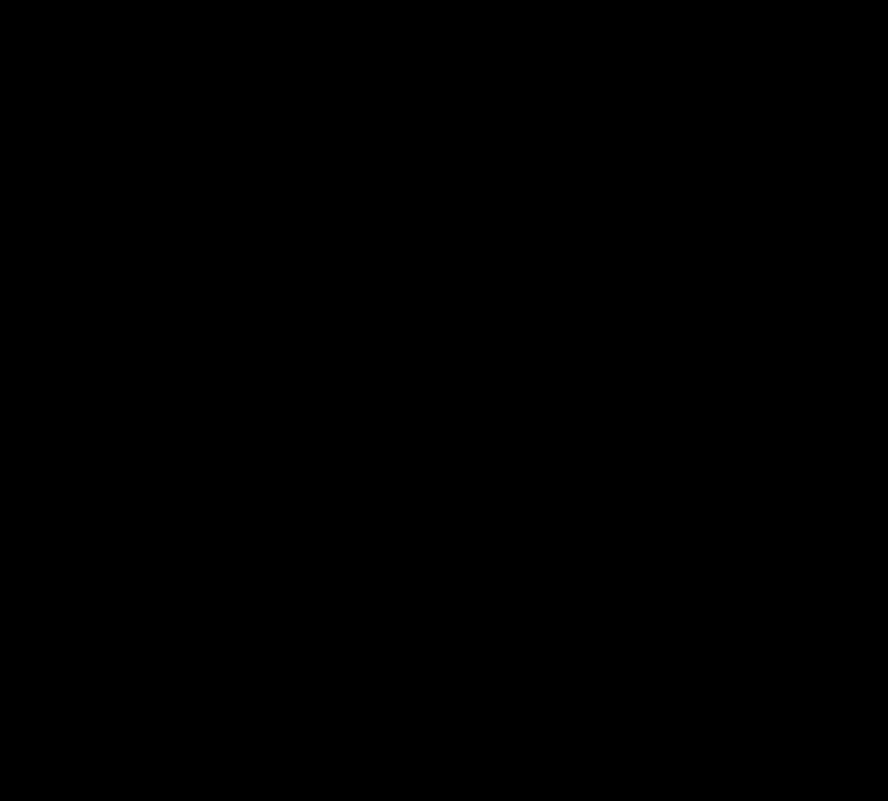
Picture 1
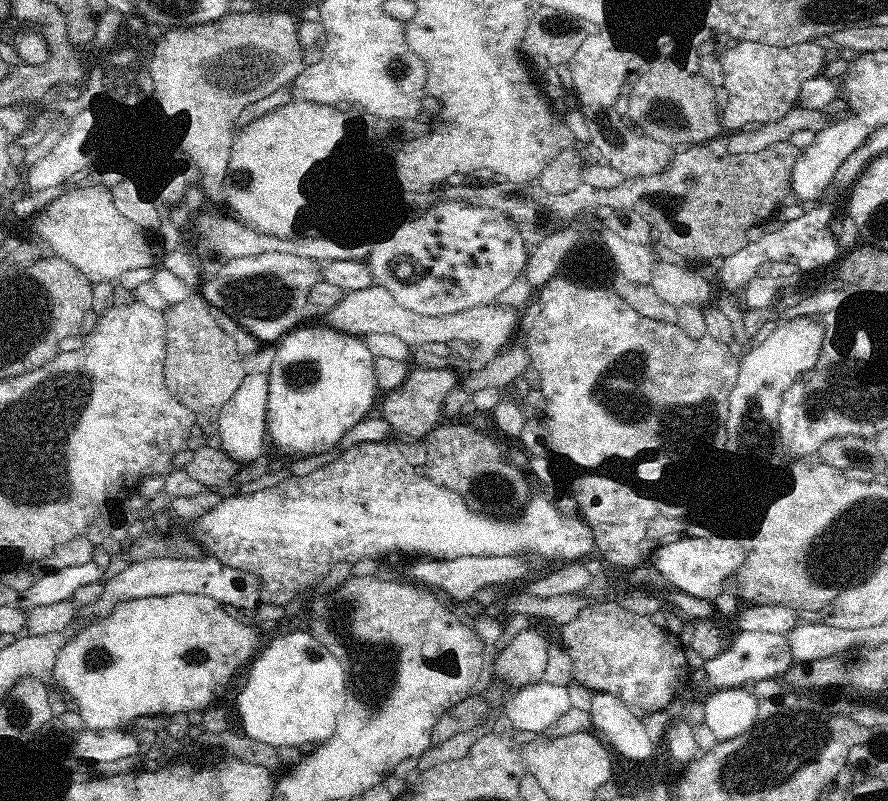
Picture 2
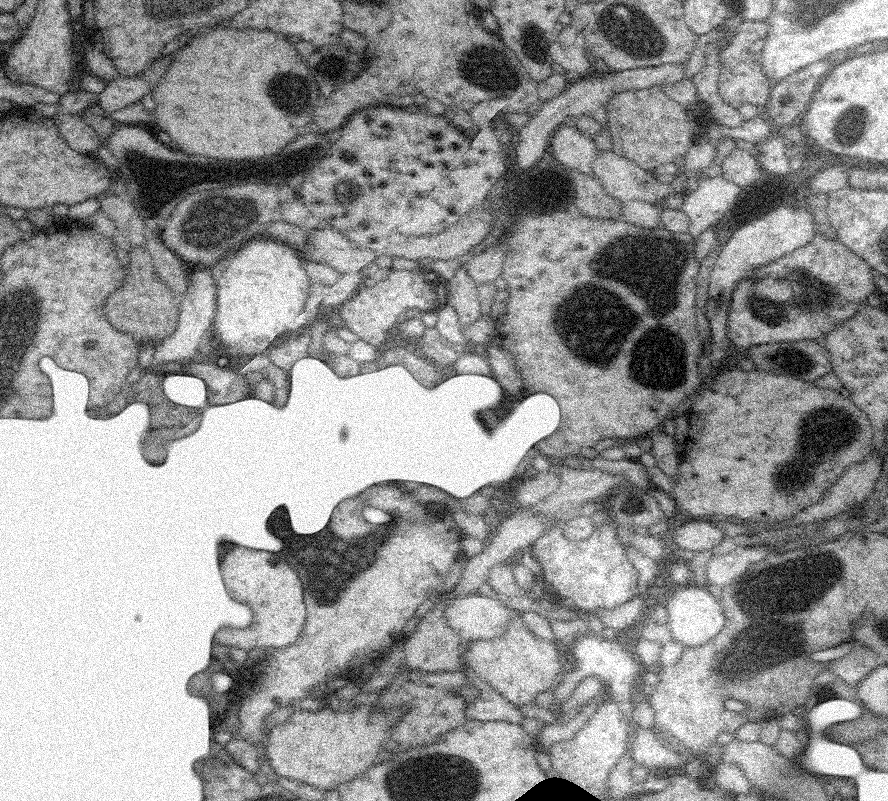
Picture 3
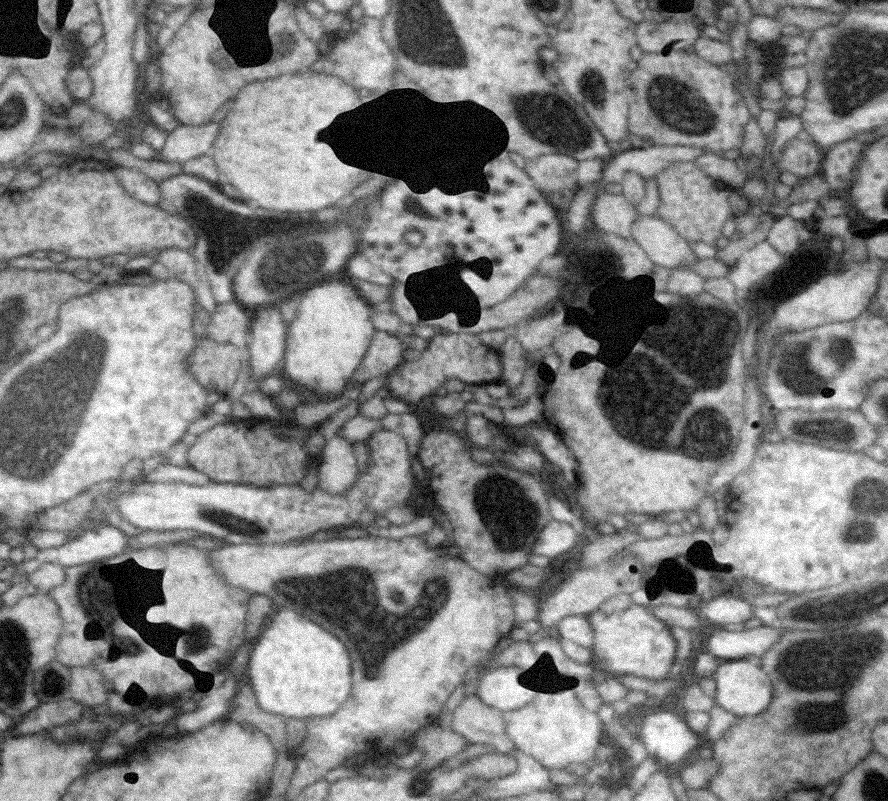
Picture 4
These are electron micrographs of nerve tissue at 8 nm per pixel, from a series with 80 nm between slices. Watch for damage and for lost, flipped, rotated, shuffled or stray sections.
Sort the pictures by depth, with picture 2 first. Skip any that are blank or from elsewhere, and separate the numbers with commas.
2, 3, 4

